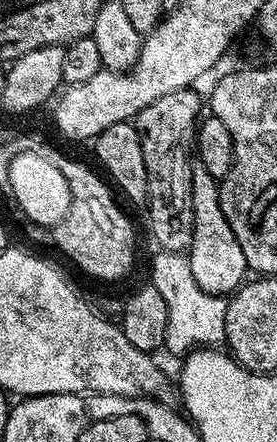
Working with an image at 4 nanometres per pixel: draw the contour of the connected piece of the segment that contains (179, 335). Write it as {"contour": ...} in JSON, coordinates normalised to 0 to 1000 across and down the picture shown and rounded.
{"contour":[[[570,563],[563,572],[552,584],[545,643],[603,688],[603,760],[592,790],[643,805],[664,805],[715,787],[794,785],[812,769],[823,681],[780,665],[733,661],[733,652],[704,643],[690,597],[664,572],[635,575],[585,563]]]}

